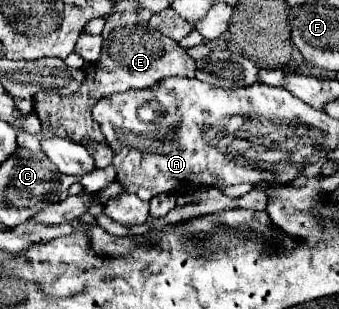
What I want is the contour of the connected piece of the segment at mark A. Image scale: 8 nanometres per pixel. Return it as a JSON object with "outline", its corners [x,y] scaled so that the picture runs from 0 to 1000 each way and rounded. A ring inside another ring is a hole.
{"outline":[[[534,249],[481,256],[475,269],[416,294],[316,307],[274,346],[274,385],[292,398],[304,437],[316,443],[316,469],[333,482],[333,540],[345,553],[339,586],[369,612],[416,631],[416,644],[440,650],[469,625],[540,618],[534,605],[581,612],[599,599],[670,605],[711,592],[711,540],[699,528],[676,528],[676,515],[664,515],[664,495],[605,450],[611,411],[655,392],[664,375],[687,375],[681,346],[702,346],[702,333],[711,359],[729,359],[729,372],[758,366],[758,379],[823,379],[811,392],[900,398],[906,408],[935,405],[941,417],[953,417],[953,398],[929,398],[923,346],[906,346],[906,385],[888,385],[888,346],[858,346],[858,301],[835,282],[746,269],[740,282],[658,288],[593,269],[587,256]],[[428,314],[440,320],[440,333],[428,327]],[[516,417],[522,443],[510,437]],[[404,443],[434,443],[445,450],[445,463],[463,463],[457,489],[422,489],[416,469],[398,469]]]}

